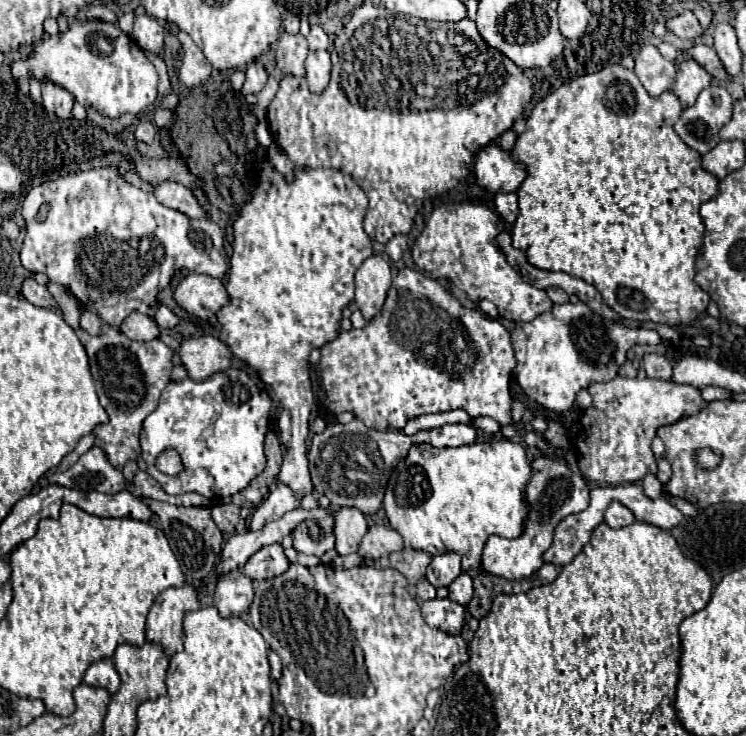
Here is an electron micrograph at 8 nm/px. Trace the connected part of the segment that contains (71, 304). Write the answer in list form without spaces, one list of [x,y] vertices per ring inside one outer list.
[[[49,283],[47,289],[49,289],[49,293],[53,295],[53,299],[57,301],[63,319],[65,319],[73,329],[79,329],[81,311],[77,309],[77,299],[71,295],[71,291],[65,289],[65,287],[61,287],[61,285],[55,285],[55,283]]]

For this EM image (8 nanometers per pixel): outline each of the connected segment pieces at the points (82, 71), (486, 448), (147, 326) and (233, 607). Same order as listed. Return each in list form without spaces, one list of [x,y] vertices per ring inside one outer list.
[[[75,21],[65,33],[43,37],[27,59],[11,63],[11,75],[15,83],[31,77],[47,79],[67,89],[83,107],[93,107],[109,119],[125,113],[139,115],[157,99],[157,71],[153,63],[115,23],[105,21]]]
[[[509,439],[491,443],[473,443],[463,447],[435,449],[427,443],[413,445],[409,455],[395,467],[389,479],[383,509],[395,531],[401,533],[403,541],[413,549],[441,555],[447,551],[461,555],[463,571],[473,573],[481,565],[481,551],[489,535],[515,539],[525,531],[525,519],[529,515],[529,503],[525,501],[525,487],[531,479],[531,467],[521,443]]]
[[[131,313],[123,323],[121,323],[121,333],[127,335],[129,339],[135,339],[135,341],[151,341],[155,337],[159,337],[159,327],[157,323],[143,315],[143,313]]]
[[[235,569],[217,581],[213,605],[221,617],[239,617],[241,613],[247,613],[251,601],[253,581],[245,577],[241,569]]]

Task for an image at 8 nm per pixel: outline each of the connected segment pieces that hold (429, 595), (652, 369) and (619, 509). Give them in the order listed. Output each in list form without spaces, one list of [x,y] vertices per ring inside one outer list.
[[[421,579],[421,581],[417,583],[417,595],[419,595],[423,601],[435,599],[435,587],[433,587],[427,579]]]
[[[655,353],[645,355],[643,369],[645,369],[647,377],[655,377],[655,379],[671,379],[673,377],[671,365],[669,365],[667,357],[663,357],[663,355],[655,355]]]
[[[613,501],[607,507],[607,511],[605,511],[605,523],[609,527],[615,527],[617,529],[617,527],[627,527],[629,523],[635,523],[635,517],[633,517],[633,513],[625,505]]]

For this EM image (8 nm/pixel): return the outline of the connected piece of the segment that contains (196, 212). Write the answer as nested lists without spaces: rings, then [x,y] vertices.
[[[161,183],[155,189],[155,197],[159,203],[163,203],[165,207],[177,209],[185,215],[189,215],[191,219],[199,219],[199,217],[207,217],[207,213],[203,211],[203,207],[199,205],[199,201],[195,199],[193,191],[181,183]]]

